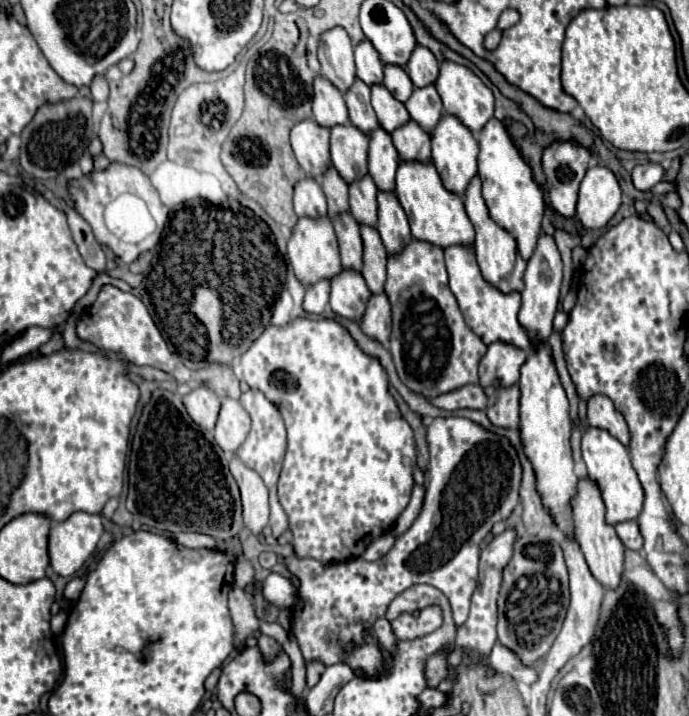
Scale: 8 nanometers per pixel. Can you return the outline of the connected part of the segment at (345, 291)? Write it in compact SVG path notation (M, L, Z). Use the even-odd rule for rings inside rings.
M344 269L338 277L334 277L330 307L336 315L360 323L360 317L364 317L364 309L368 305L368 297L370 291L360 273Z

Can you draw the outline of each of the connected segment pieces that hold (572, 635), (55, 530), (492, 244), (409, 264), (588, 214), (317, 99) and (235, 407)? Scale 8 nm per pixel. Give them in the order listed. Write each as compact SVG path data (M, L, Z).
M564 539L562 541L562 549L564 549L564 557L566 557L566 565L568 565L568 573L570 573L570 607L568 607L568 615L564 619L564 625L550 649L550 653L546 655L544 659L544 667L542 667L542 673L540 673L540 679L538 683L542 685L542 681L548 683L548 689L550 689L550 683L552 679L556 677L556 673L574 657L582 651L582 647L586 647L594 633L596 633L596 625L598 625L598 619L600 619L600 609L602 609L602 599L604 599L604 587L592 577L586 561L584 561L584 555L578 547L576 541L568 541Z
M84 511L72 513L66 521L52 523L48 537L52 569L62 577L74 575L96 549L102 533L102 517Z
M478 175L470 181L466 193L464 193L464 207L466 213L476 229L476 261L478 267L482 271L482 277L496 289L500 289L502 293L522 293L524 289L524 265L526 261L520 257L518 249L516 249L516 241L504 231L500 229L488 215L488 209L484 205L482 193L480 193L480 179Z
M412 239L410 245L402 249L402 253L388 259L388 281L384 285L384 293L392 305L392 337L390 337L390 353L402 383L416 395L422 395L426 401L432 401L444 393L456 391L468 383L478 383L478 361L486 353L484 341L468 329L460 307L456 303L454 293L448 287L448 273L444 265L444 251Z
M594 165L586 171L576 205L576 217L584 229L604 227L620 209L620 185L610 169Z
M318 77L314 81L314 99L312 99L314 121L332 129L332 125L344 125L348 121L348 109L344 95L326 79Z
M222 399L218 423L214 427L214 439L224 453L234 453L246 439L250 429L250 417L240 401Z

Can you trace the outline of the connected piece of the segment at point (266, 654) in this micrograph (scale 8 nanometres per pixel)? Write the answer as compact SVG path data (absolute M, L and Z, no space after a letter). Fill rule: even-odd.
M268 635L258 637L258 647L266 663L272 663L278 657L278 653L282 653L282 645L274 637L268 637Z

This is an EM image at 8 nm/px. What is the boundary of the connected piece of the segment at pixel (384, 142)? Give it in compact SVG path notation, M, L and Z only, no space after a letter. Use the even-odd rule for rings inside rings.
M378 127L370 135L370 149L368 149L368 169L370 177L374 179L380 191L394 191L396 189L396 169L398 169L398 153L392 145L390 135Z

